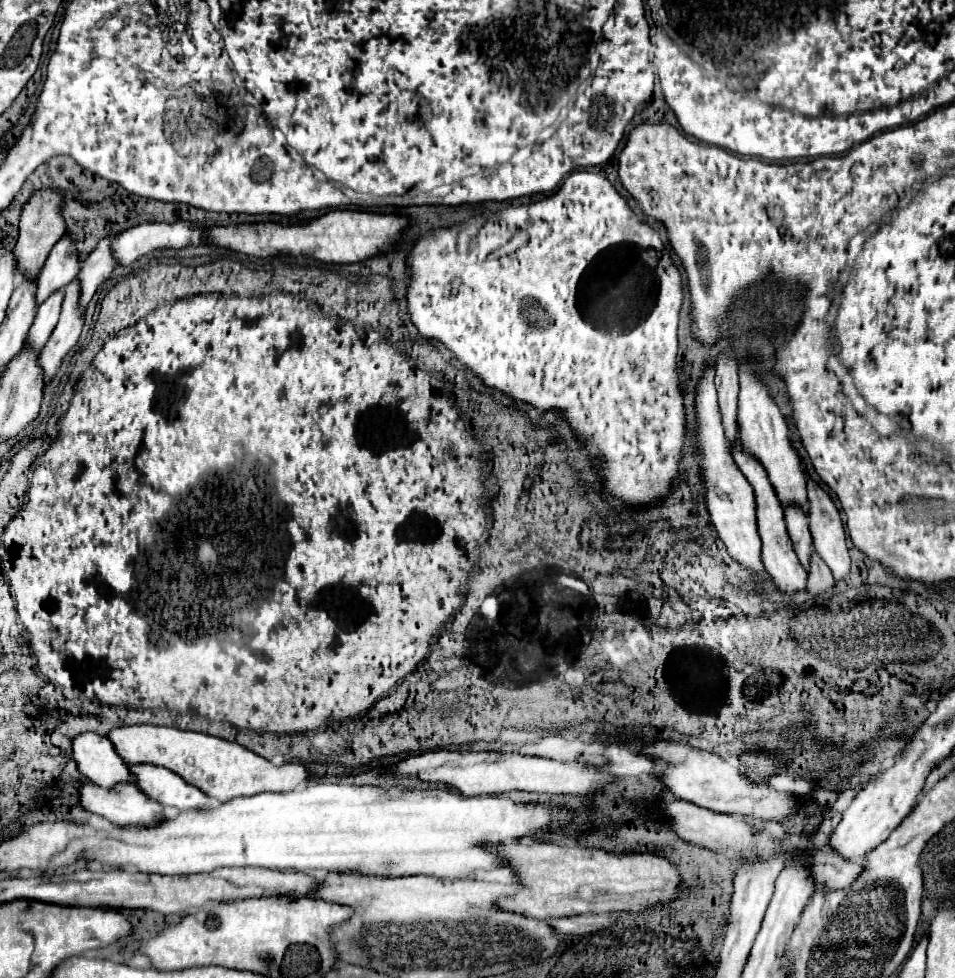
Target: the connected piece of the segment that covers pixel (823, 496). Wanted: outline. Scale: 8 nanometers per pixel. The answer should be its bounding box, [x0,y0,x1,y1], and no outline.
[801,460,849,580]

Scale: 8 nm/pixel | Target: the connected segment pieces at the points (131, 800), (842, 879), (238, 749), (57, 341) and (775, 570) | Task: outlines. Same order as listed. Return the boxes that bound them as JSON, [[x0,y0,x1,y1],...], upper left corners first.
[[79,780,163,826],[811,850,863,890],[107,724,309,802],[41,278,85,382],[733,430,807,594]]

